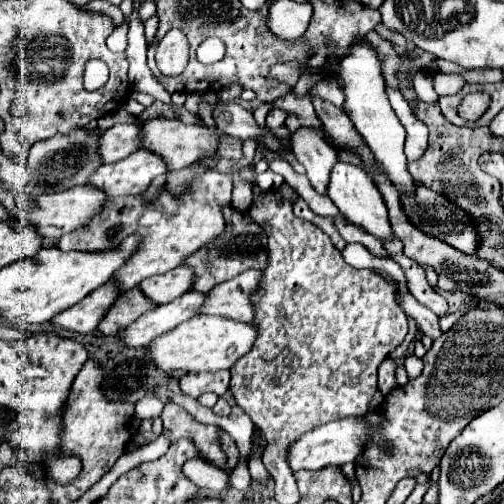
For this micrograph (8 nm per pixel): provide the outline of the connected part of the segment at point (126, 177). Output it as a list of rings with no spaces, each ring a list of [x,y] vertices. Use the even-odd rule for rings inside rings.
[[[137,150],[131,156],[115,162],[115,164],[103,164],[99,168],[89,184],[95,184],[97,188],[105,190],[109,198],[113,196],[129,196],[129,194],[143,194],[151,180],[165,174],[167,164],[161,160],[161,156],[155,156],[155,152]]]

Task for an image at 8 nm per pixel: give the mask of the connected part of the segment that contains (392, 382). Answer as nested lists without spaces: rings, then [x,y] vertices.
[[[387,358],[381,366],[379,366],[379,390],[383,392],[383,396],[387,392],[393,392],[397,388],[397,380],[395,380],[395,370],[397,370],[397,364]]]

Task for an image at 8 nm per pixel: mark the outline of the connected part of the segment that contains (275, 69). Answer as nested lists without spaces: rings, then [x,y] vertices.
[[[296,61],[279,63],[271,67],[271,74],[280,82],[288,84],[293,90],[302,73],[302,66]]]

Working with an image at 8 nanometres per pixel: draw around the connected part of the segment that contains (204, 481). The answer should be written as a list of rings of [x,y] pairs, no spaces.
[[[199,458],[187,460],[187,464],[183,464],[183,474],[199,488],[207,488],[213,492],[221,492],[229,488],[229,474],[209,464],[203,464],[203,460]]]

